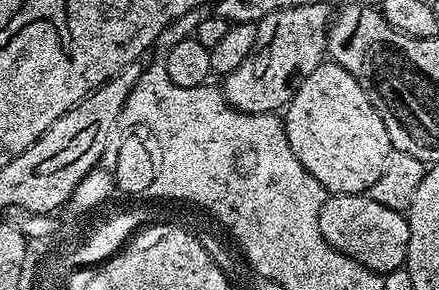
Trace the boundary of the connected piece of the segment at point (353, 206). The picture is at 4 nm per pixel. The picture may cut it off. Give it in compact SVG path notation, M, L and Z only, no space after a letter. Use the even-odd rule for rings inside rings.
M331 195L323 206L321 232L336 252L343 252L355 262L382 274L388 274L398 267L397 252L404 253L409 244L408 219L368 195Z

